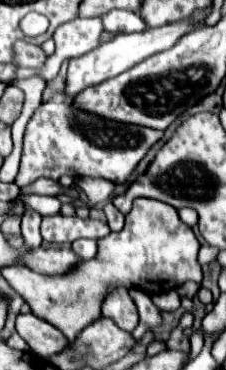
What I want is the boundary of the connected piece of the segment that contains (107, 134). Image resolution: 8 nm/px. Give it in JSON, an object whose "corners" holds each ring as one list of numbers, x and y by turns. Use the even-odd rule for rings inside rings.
{"corners":[[55,93,29,119,25,137,23,137,23,153,21,153,21,169,17,175,17,185,27,187,39,177,59,179,61,175,69,177,101,177,113,181,117,185,125,183,137,163,145,157,153,143,163,137,163,131,123,125,115,121,103,121,101,117,73,111,73,97,63,97,63,93]]}

